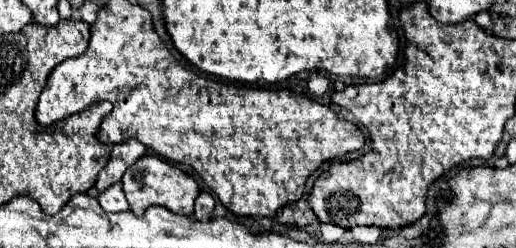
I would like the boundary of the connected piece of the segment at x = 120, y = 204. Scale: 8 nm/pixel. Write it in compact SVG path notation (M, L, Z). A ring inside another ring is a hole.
M119 182L109 186L103 194L99 194L97 200L99 200L99 204L105 212L125 212L125 210L129 210L127 198L123 194L123 186Z

